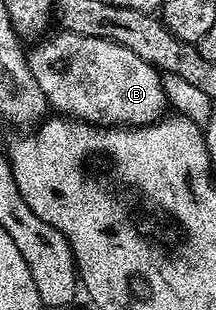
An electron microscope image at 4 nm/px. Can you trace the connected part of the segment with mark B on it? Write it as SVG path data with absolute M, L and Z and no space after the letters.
M64 30L58 33L58 36L46 35L27 52L31 74L35 74L35 82L39 82L39 90L43 90L46 105L54 113L98 126L130 128L155 124L166 115L162 73L143 62L139 54L127 50L127 46L119 46L119 42L77 36Z

